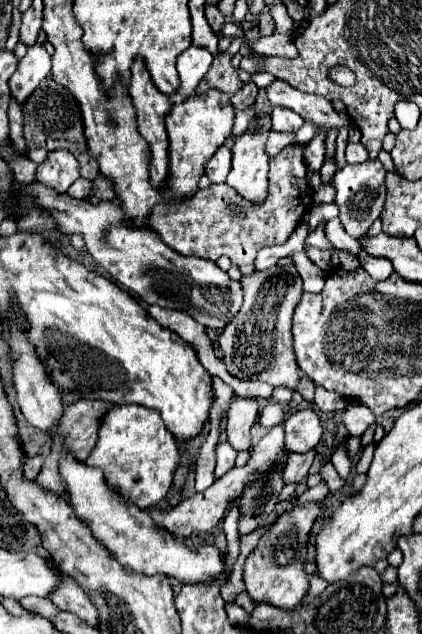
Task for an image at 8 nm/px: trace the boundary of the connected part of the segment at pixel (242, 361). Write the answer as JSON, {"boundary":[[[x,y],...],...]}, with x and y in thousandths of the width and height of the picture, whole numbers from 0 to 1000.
{"boundary":[[[699,418],[642,421],[637,427],[604,427],[571,440],[581,453],[581,475],[571,491],[519,528],[519,547],[528,554],[528,569],[538,585],[581,601],[628,601],[647,610],[704,610],[709,585],[694,557],[690,509],[694,491],[718,465],[718,446]]]}

